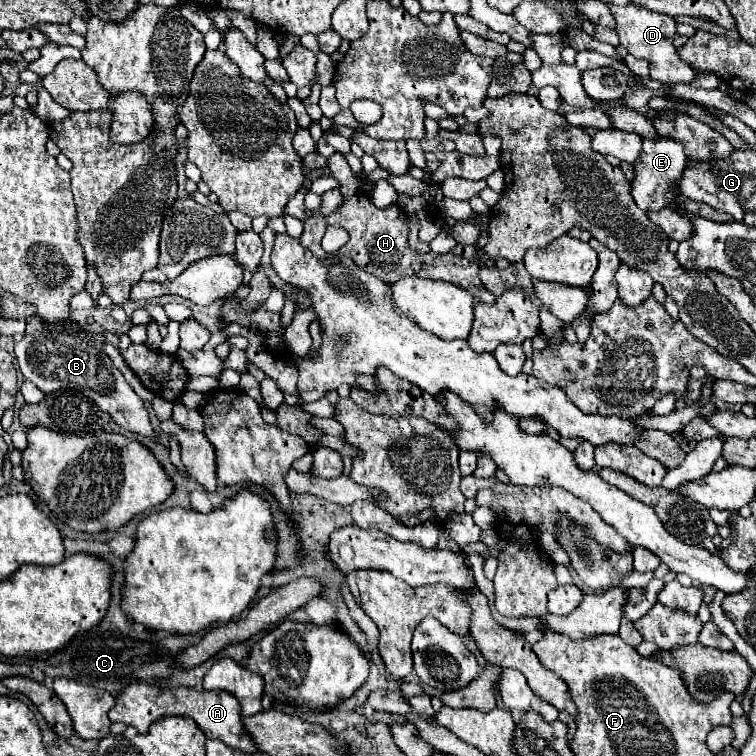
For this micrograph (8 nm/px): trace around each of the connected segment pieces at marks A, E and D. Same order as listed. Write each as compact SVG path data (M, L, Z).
M129 683L123 693L117 697L115 707L109 711L109 719L121 721L125 725L135 727L139 733L147 733L149 725L167 715L185 715L195 719L195 723L205 731L207 739L221 739L225 745L231 745L241 751L257 751L251 737L247 735L241 723L241 707L239 701L221 689L215 691L197 691L191 687L177 689L159 689L147 683Z
M663 137L643 139L641 159L639 159L639 163L633 165L635 181L631 185L631 195L637 203L637 207L643 211L665 207L669 203L669 199L673 199L677 195L675 181L681 177L685 165L687 165L687 155L685 155L681 143L677 143L675 139L663 139Z
M607 3L609 9L613 11L613 19L615 19L615 31L619 35L621 45L635 55L637 59L647 59L651 61L651 79L661 81L661 83L689 83L695 77L695 69L689 67L689 63L685 63L679 55L677 49L673 45L673 39L677 35L675 29L675 19L669 15L661 15L643 7L637 7L635 3L629 3L625 7Z

